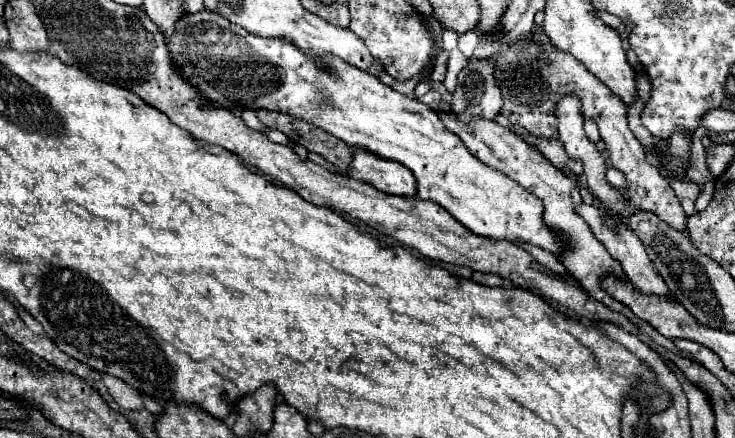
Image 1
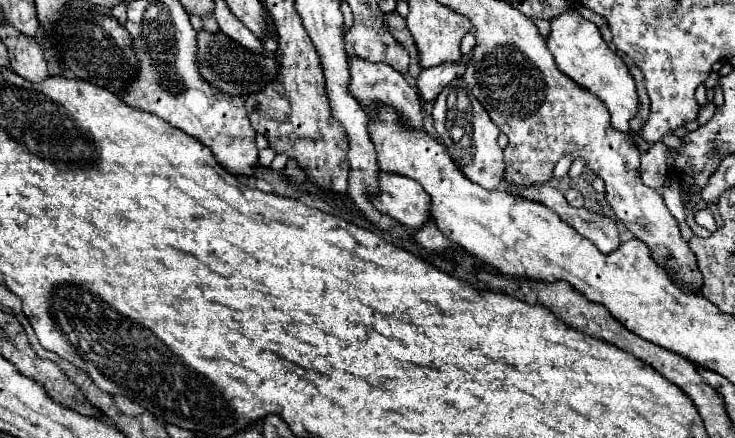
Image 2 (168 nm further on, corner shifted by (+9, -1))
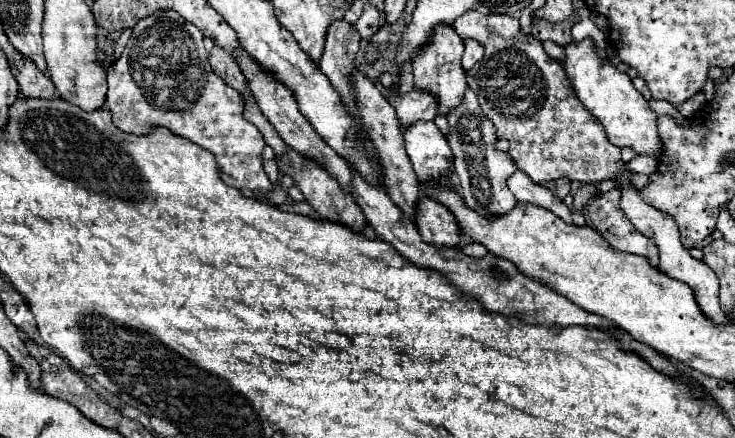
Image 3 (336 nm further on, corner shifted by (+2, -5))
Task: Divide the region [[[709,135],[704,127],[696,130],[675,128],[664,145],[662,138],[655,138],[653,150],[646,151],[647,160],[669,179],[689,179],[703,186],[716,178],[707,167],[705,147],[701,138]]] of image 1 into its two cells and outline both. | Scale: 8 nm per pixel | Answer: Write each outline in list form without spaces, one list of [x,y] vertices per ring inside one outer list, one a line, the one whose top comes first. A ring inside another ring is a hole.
[[[698,127],[693,131],[692,147],[690,150],[690,167],[686,169],[685,179],[689,179],[703,186],[708,181],[715,181],[716,178],[709,172],[707,167],[705,147],[701,142],[701,138],[709,135],[709,132],[704,127]]]
[[[675,128],[667,137],[668,143],[664,145],[662,138],[655,138],[653,150],[646,151],[647,160],[652,166],[660,170],[661,175],[669,179],[685,179],[686,169],[690,167],[690,150],[692,147],[693,130]]]

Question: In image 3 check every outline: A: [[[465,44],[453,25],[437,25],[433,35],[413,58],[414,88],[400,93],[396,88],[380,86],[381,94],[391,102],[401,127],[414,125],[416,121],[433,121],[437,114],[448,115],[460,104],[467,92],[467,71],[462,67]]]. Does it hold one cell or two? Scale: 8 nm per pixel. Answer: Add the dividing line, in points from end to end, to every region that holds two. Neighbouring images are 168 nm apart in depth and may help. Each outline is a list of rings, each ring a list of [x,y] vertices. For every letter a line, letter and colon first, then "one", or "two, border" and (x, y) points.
A: two, border (415, 87), (427, 90), (437, 99), (437, 113)

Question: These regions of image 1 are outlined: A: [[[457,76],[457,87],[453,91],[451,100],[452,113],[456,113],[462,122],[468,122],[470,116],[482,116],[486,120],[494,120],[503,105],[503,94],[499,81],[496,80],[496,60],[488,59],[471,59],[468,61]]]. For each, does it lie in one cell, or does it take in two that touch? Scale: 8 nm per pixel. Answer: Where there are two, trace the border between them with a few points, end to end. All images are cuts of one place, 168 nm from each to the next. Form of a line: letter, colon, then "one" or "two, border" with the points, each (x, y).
A: one

